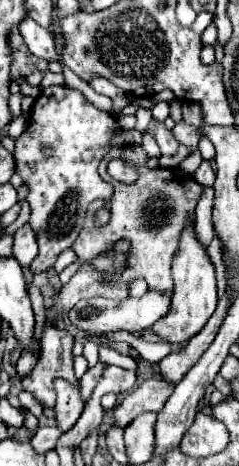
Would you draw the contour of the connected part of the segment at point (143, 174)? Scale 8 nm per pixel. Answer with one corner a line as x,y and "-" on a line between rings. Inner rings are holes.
117,147
111,149
101,165
99,165
99,175
109,181
115,187
115,195
111,201
111,221
109,225
97,229
93,225
93,215
99,209
99,201
93,201
87,209
87,221
77,237
77,241
71,245
71,249
77,253
77,263
79,269
71,277
67,285
53,297
53,307
47,311
47,319
53,323
53,319
69,313
81,299
91,299
91,297
111,297
111,299
125,299
127,297
127,283
135,277
143,277
151,289
159,291
171,291
173,281
171,281
171,263
175,259
175,253
179,249
179,237
181,231
195,221
195,207
197,201
203,193
201,185
193,179
193,175
187,175
179,167
163,169
147,167
147,153
141,147
-
115,157
123,157
127,161
137,163
139,167
139,181
135,185
123,185
107,173
107,163
-
119,239
125,239
131,243
129,251
125,253
125,265
121,273
115,275
105,275
99,269
93,267
93,261
101,257
103,253
111,251

